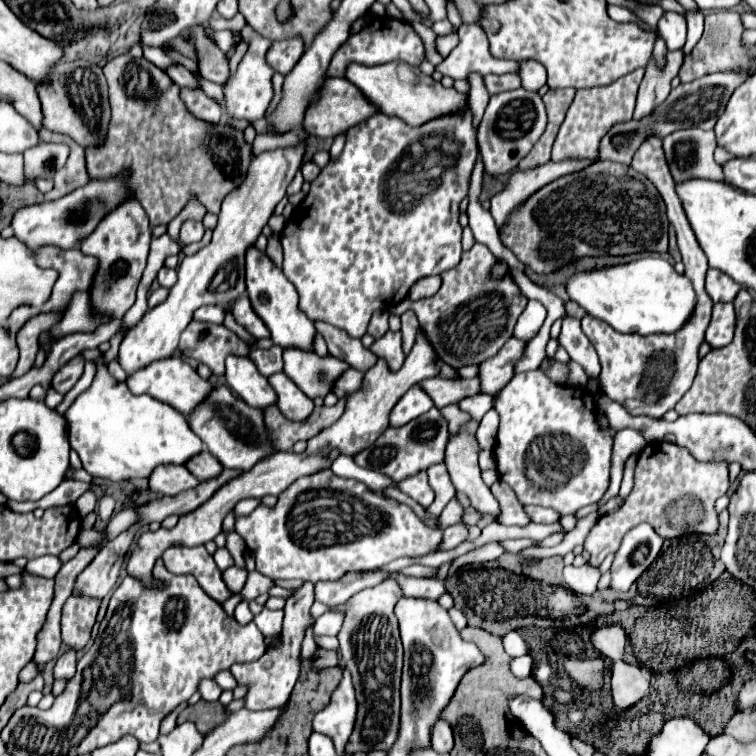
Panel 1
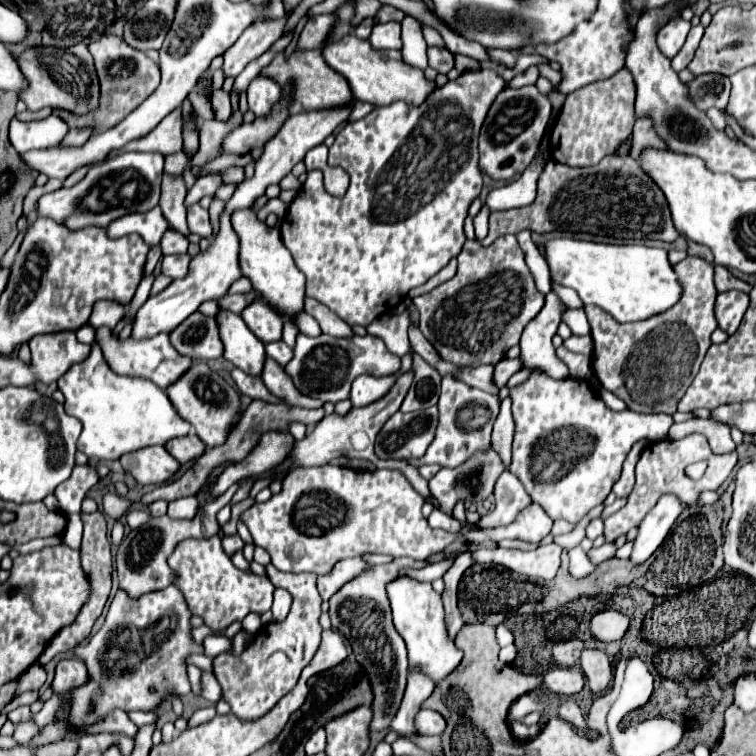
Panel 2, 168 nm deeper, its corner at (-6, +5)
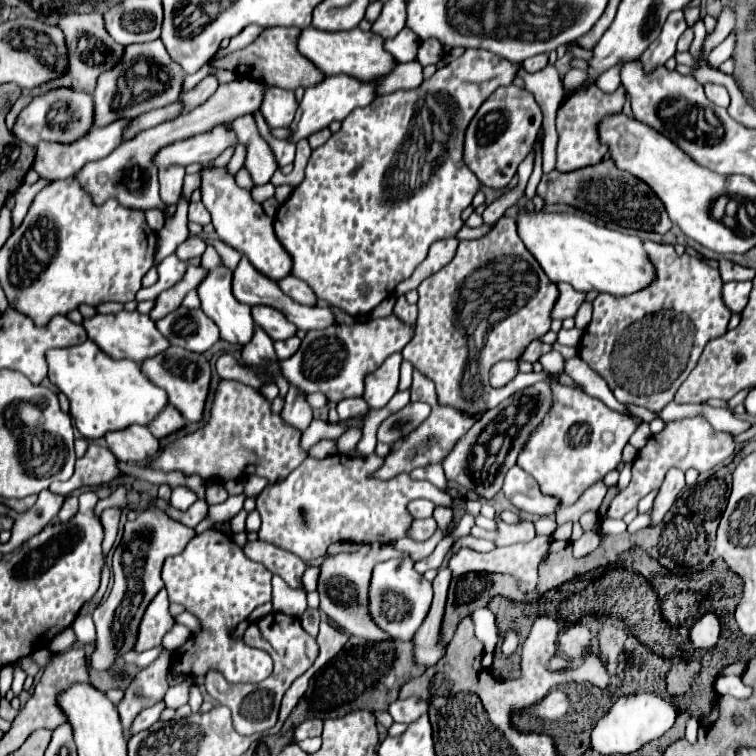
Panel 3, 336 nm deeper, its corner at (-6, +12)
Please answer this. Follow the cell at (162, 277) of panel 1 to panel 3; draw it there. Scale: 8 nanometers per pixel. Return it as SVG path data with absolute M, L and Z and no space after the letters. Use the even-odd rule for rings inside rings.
M188 236L178 248L176 248L176 256L182 260L182 262L188 262L192 258L200 258L202 252L206 250L206 242L198 236Z

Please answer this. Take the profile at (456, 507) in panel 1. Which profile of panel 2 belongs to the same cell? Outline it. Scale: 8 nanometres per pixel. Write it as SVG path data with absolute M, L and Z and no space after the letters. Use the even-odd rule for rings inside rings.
M432 511L432 515L428 517L428 525L432 529L444 529L450 533L458 533L458 529L460 529L460 523L456 519L444 515L442 511Z

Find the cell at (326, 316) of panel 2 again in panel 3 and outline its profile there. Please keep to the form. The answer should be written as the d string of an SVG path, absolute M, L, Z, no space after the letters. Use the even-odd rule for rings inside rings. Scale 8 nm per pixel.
M288 276L286 280L280 280L278 286L298 304L306 304L306 306L316 304L316 294L312 292L312 288L308 284L304 284L304 280L298 280L296 276Z

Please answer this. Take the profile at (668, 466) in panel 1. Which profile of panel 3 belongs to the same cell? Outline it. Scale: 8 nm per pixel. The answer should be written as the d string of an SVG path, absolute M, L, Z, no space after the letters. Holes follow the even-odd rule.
M684 418L678 422L666 424L666 428L660 434L650 436L646 446L642 450L638 450L638 456L634 458L634 464L632 464L632 482L624 492L620 492L612 500L606 516L624 518L630 510L634 510L638 506L638 502L646 494L650 494L652 490L658 490L658 486L662 484L662 480L670 468L680 468L684 472L688 468L696 468L698 472L710 472L718 464L724 464L724 460L728 460L734 454L734 448L736 446L732 442L732 436L712 430L712 426L704 418Z

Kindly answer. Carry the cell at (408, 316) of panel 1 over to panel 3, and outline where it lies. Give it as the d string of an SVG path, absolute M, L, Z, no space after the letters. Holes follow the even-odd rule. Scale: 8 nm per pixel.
M402 362L402 368L400 368L400 386L398 390L408 390L412 384L412 364L410 362Z

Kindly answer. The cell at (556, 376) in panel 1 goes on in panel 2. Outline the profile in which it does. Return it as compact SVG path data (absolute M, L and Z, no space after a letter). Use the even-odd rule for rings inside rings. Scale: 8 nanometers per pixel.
M550 291L540 315L536 315L522 333L520 359L524 361L524 367L542 367L554 379L568 377L568 367L556 357L552 345L552 337L562 323L564 311L566 305L562 303L562 299L554 291Z

